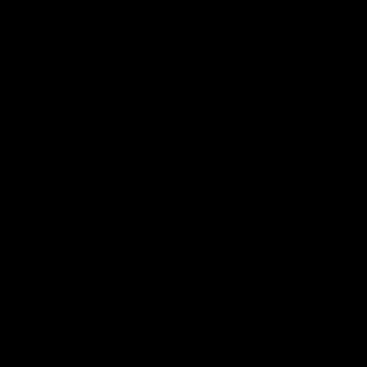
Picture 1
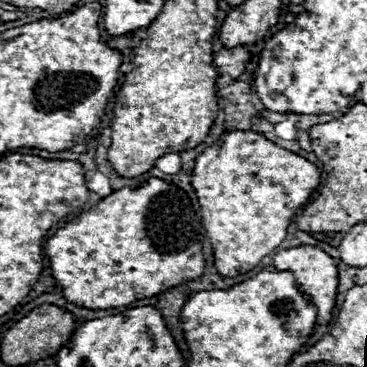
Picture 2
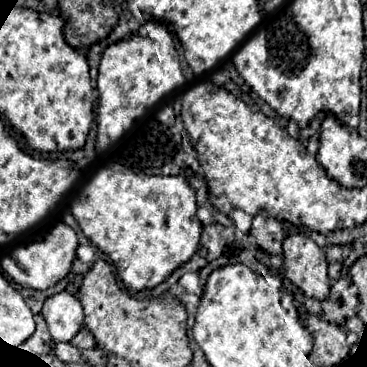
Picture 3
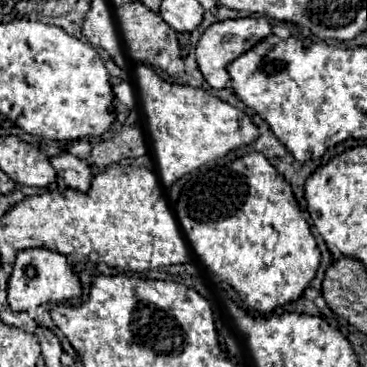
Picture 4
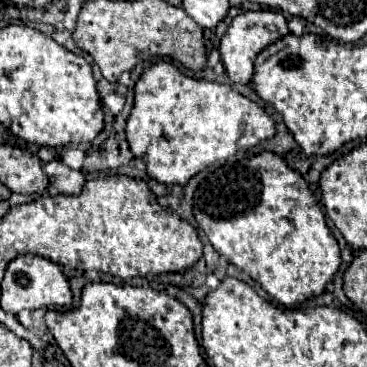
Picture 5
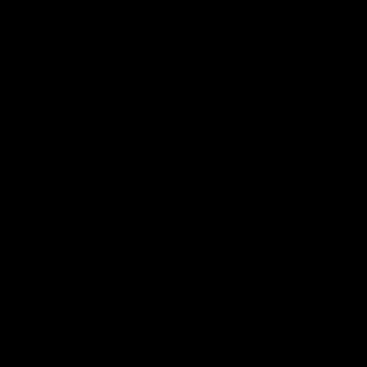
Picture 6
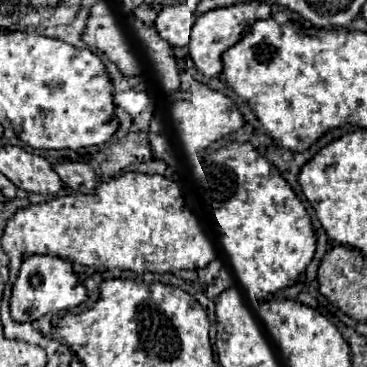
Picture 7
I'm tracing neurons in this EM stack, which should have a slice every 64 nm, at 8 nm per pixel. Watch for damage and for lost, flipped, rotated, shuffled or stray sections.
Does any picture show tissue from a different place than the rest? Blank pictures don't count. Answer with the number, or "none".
none

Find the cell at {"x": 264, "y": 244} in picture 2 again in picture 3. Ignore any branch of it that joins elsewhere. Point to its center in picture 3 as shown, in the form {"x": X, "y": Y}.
{"x": 145, "y": 225}

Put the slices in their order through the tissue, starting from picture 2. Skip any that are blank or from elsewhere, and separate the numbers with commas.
2, 7, 4, 5, 3

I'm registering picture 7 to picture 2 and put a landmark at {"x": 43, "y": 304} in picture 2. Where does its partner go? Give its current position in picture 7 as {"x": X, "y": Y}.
{"x": 314, "y": 285}

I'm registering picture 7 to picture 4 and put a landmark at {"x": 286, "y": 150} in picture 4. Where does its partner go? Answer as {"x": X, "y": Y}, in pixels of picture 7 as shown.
{"x": 280, "y": 140}

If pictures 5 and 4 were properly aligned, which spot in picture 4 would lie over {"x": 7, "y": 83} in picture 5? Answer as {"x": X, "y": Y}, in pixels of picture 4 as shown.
{"x": 16, "y": 79}

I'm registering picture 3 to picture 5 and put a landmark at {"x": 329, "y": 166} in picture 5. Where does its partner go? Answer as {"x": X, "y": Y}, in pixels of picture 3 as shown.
{"x": 71, "y": 149}

